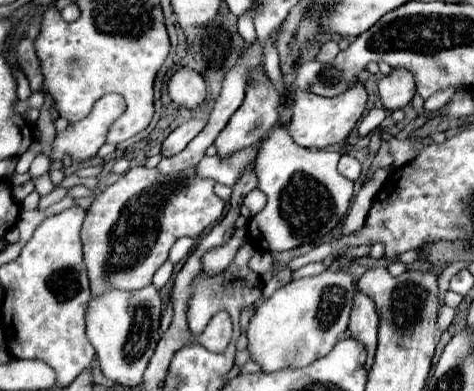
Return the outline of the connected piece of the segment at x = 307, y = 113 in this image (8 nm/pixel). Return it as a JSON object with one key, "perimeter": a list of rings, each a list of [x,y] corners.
{"perimeter":[[[356,85],[354,89],[350,89],[338,97],[332,97],[332,99],[298,89],[288,133],[300,147],[308,147],[308,149],[322,149],[326,145],[344,143],[346,137],[350,135],[352,127],[356,125],[356,121],[362,117],[366,99],[368,99],[368,93],[362,85]]]}

